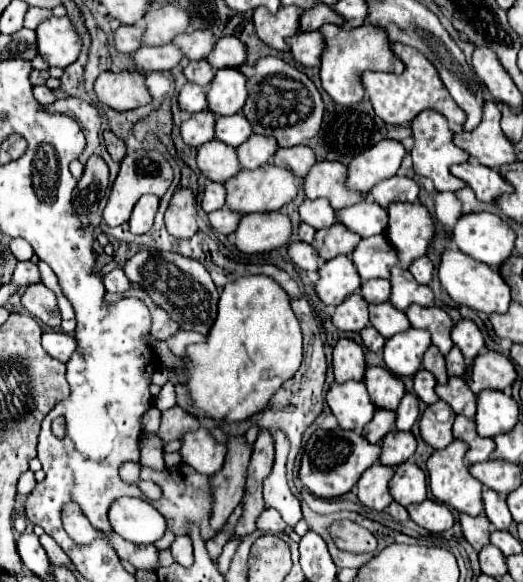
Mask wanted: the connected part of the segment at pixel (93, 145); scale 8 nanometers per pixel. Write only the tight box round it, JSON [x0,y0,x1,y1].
[44,98,100,164]

